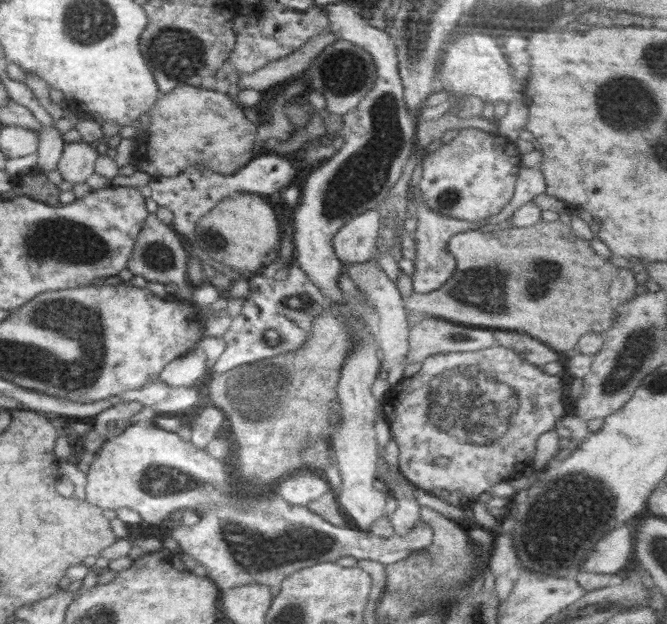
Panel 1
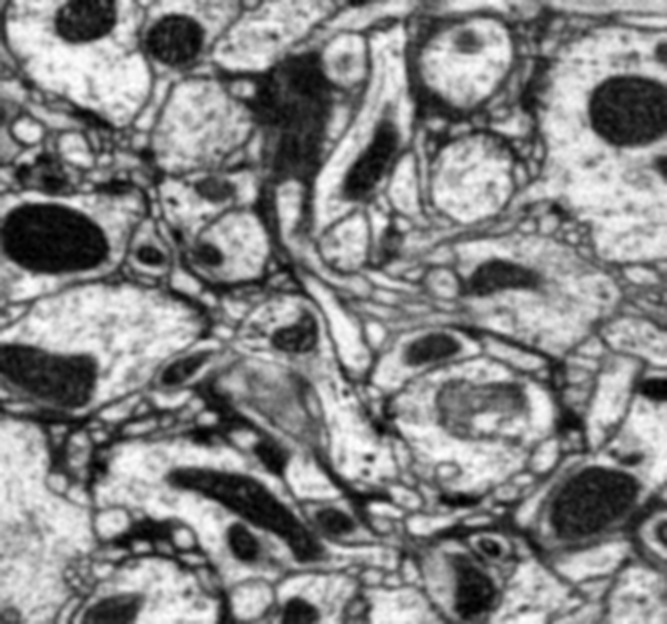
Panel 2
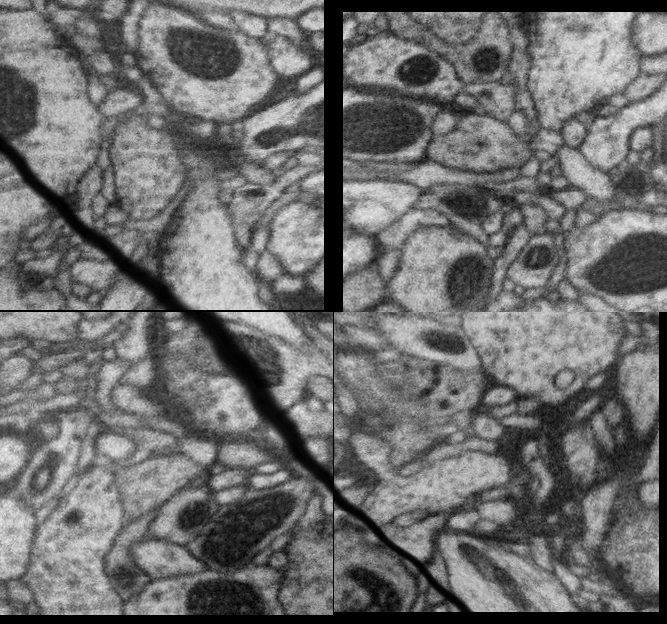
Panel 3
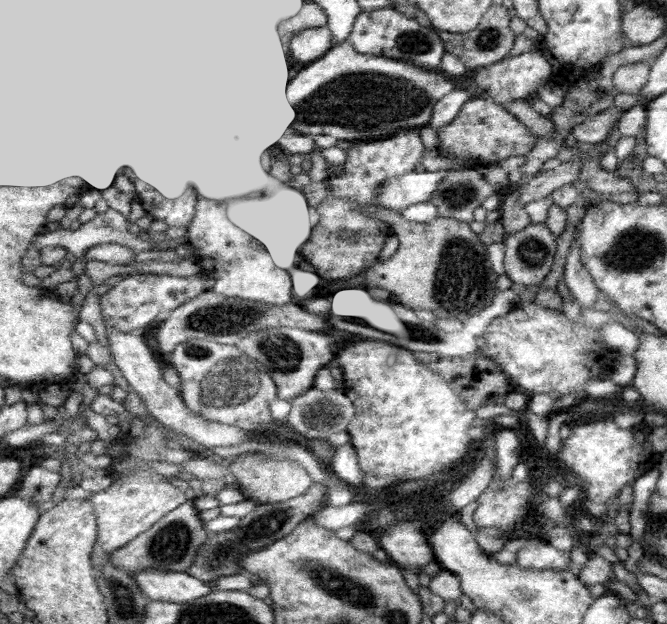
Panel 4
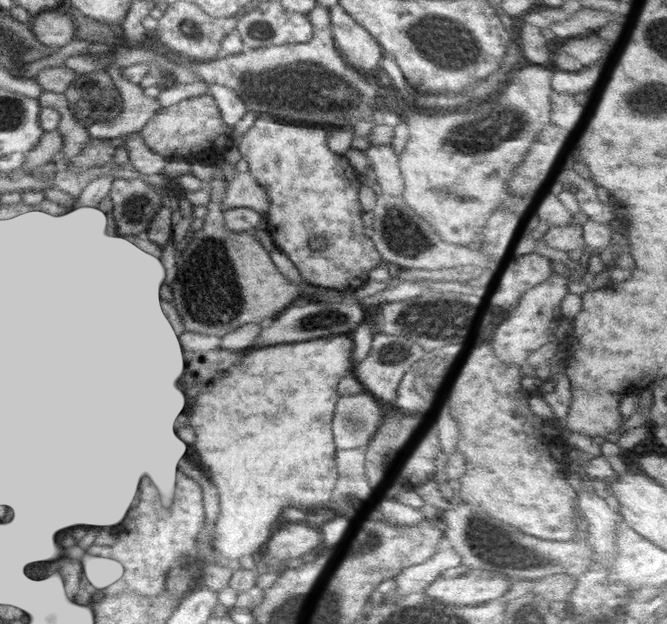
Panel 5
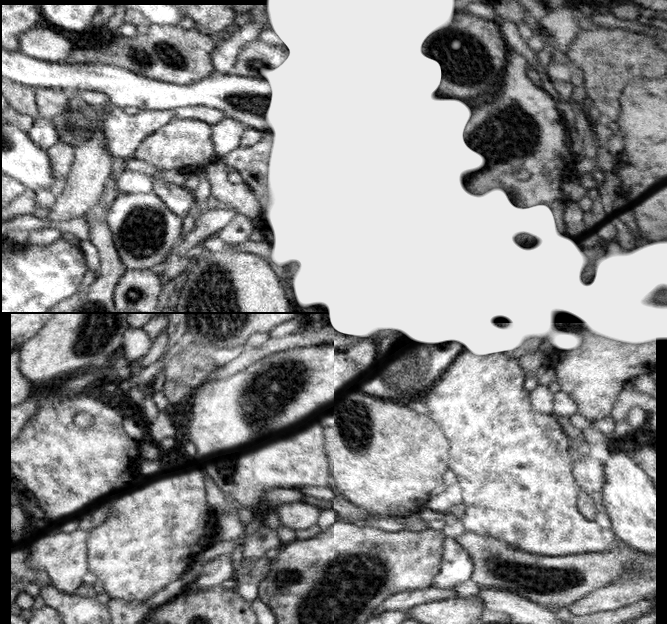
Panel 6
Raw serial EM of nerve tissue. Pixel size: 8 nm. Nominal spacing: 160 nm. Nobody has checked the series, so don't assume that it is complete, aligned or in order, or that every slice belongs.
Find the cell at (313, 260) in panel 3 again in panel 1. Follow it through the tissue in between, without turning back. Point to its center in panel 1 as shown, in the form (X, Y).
(354, 243)

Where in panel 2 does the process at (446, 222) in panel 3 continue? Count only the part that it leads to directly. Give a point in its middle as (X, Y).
(185, 205)

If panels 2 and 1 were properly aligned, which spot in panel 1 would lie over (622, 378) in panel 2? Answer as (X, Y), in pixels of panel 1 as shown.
(616, 372)

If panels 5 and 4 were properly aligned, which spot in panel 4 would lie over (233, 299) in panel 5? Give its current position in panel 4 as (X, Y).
(440, 295)

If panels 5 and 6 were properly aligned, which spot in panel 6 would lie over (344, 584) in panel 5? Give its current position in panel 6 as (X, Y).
(359, 594)

